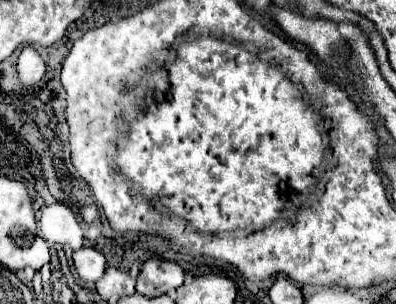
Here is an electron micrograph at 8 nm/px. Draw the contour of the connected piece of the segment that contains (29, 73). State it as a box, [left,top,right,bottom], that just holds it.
[17,46,45,86]

